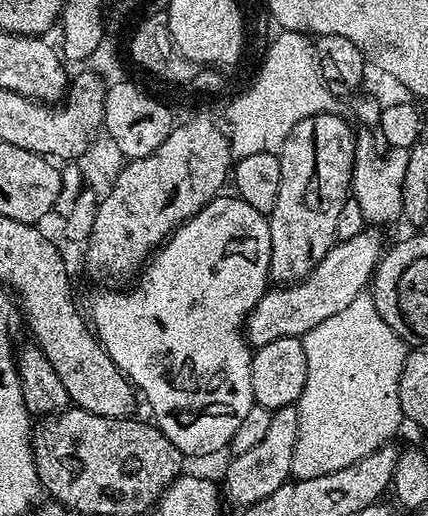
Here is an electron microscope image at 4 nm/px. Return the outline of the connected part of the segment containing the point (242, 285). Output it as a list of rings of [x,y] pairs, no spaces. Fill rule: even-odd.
[[[219,195],[214,200],[208,202],[199,213],[192,215],[192,219],[185,221],[180,228],[175,229],[156,252],[146,262],[144,268],[137,274],[135,283],[131,289],[126,289],[123,293],[102,293],[90,305],[90,317],[93,332],[96,334],[102,348],[116,363],[116,367],[130,380],[131,385],[137,387],[146,396],[146,401],[150,404],[150,409],[154,412],[152,416],[153,424],[161,429],[182,454],[186,454],[190,449],[202,449],[206,445],[206,450],[214,455],[214,445],[218,445],[225,450],[229,446],[232,435],[236,435],[236,427],[240,427],[240,422],[247,417],[248,411],[252,411],[255,405],[252,395],[252,346],[246,340],[244,326],[246,316],[256,307],[256,303],[263,297],[268,288],[270,275],[270,256],[272,255],[272,235],[270,234],[270,223],[267,214],[256,211],[256,207],[248,207],[241,197],[237,195]],[[170,353],[170,381],[166,378],[166,373],[162,370],[162,357]]]

